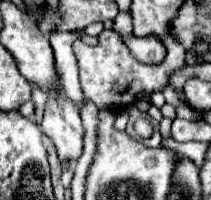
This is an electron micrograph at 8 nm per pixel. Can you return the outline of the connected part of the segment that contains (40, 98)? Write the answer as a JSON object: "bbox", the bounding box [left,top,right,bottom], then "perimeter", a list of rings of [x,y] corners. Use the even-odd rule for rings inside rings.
{"bbox":[33,86,47,124],"perimeter":[[[33,86],[33,102],[35,102],[35,122],[39,124],[43,120],[43,112],[47,104],[47,94],[39,86]]]}

